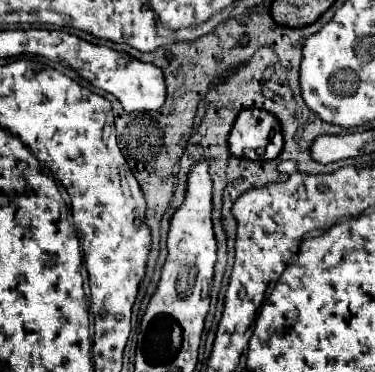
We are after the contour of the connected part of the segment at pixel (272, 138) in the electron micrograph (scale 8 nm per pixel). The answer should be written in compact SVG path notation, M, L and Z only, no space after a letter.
M245 109L237 115L229 135L229 149L241 159L275 159L283 149L279 119L263 109Z

